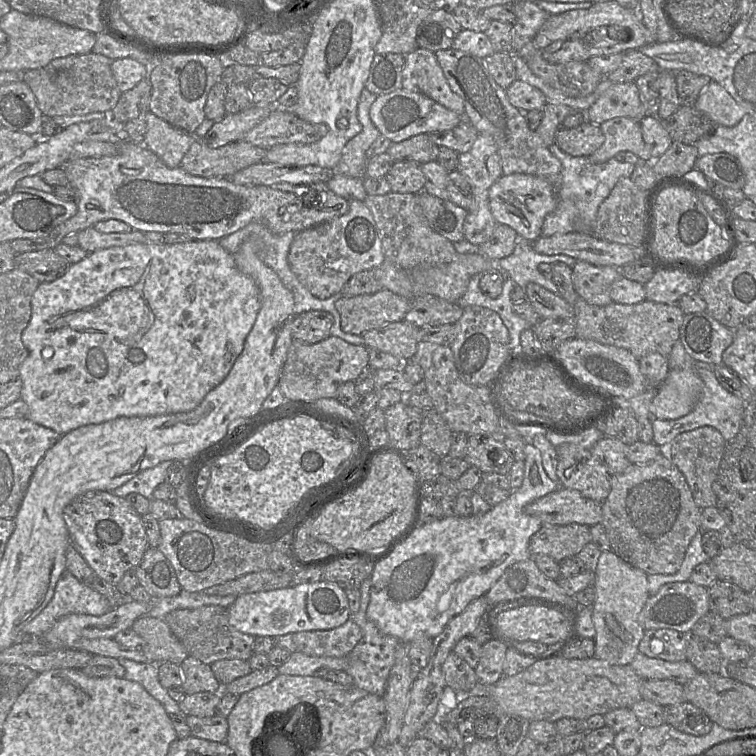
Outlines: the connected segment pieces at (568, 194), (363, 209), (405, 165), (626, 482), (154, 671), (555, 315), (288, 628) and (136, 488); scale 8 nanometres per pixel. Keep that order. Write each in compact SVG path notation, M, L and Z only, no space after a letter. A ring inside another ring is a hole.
M555 142L549 147L549 149L550 149L551 153L561 162L561 165L562 165L562 184L561 184L560 188L558 189L558 206L554 212L552 212L546 216L546 218L543 222L541 236L551 237L551 236L556 235L556 234L567 234L570 232L574 232L575 218L578 216L580 216L580 218L583 219L583 221L585 223L592 226L593 234L594 234L594 226L596 225L596 218L597 218L597 213L598 213L600 205L608 197L611 190L614 188L614 186L619 181L619 179L624 178L624 177L630 177L632 175L636 164L620 162L620 161L616 160L616 158L611 158L610 160L608 160L605 163L593 164L588 157L574 157L574 156L571 156L571 155L563 152Z
M364 201L349 202L346 214L298 232L289 249L288 263L291 271L299 282L319 299L341 293L353 275L375 269L386 260L380 233L371 211Z
M414 161L394 162L385 178L392 192L403 194L421 193L426 182L421 165Z
M663 453L653 461L611 475L610 483L610 493L602 503L602 524L611 550L646 574L675 574L692 538L702 529L703 509L695 504L682 472Z
M123 657L117 658L125 668L125 678L138 682L145 690L158 700L168 714L181 714L179 703L172 699L166 688L158 680L159 663L139 663Z
M536 283L526 286L525 294L541 319L565 319L573 317L573 306Z
M325 580L242 594L236 597L227 611L230 625L254 637L280 637L304 631L331 630L345 624L351 617L346 590Z
M172 460L160 462L138 473L132 479L110 492L124 498L130 493L138 493L151 500L153 499L152 494L154 489L165 481L167 469L172 463Z

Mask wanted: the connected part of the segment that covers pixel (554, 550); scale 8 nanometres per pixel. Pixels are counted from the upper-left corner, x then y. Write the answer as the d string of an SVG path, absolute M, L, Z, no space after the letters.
M543 525L530 539L532 555L544 554L557 562L575 557L581 549L591 542L588 525Z

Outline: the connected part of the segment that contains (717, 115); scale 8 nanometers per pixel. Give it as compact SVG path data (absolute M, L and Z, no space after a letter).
M715 81L704 86L694 107L707 115L717 126L735 126L745 115L745 110Z

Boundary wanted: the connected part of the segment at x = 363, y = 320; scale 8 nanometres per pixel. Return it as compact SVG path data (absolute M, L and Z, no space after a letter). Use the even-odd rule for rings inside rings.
M381 289L374 294L341 296L335 306L341 316L342 330L362 336L370 330L404 320L410 300Z

